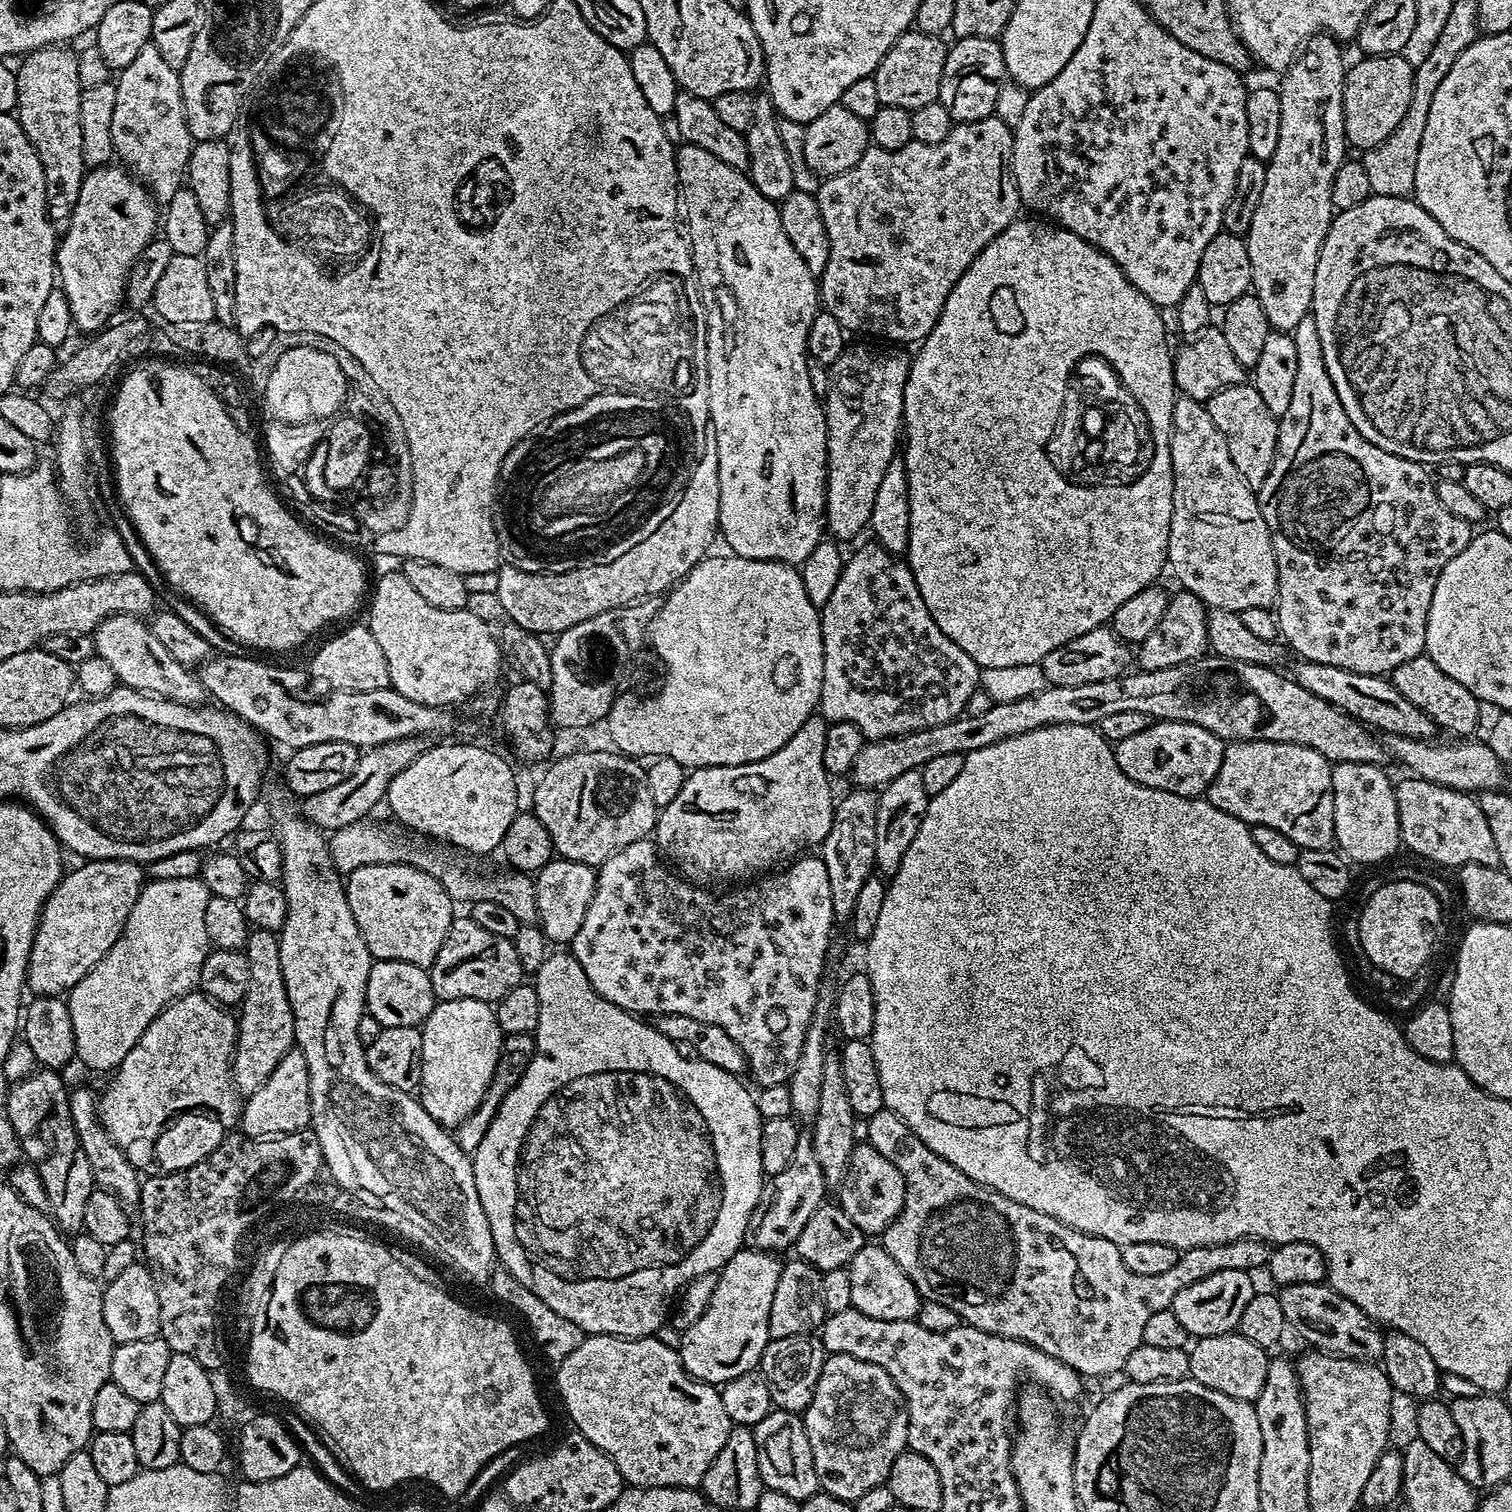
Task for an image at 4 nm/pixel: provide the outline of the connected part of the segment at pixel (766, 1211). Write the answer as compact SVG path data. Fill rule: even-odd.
M801 1134L795 1147L794 1156L786 1170L771 1177L765 1183L758 1206L750 1214L750 1222L746 1226L744 1243L758 1252L783 1253L783 1248L791 1249L795 1245L798 1234L802 1234L802 1226L810 1222L810 1214L825 1203L826 1185L822 1166L818 1166L811 1135Z

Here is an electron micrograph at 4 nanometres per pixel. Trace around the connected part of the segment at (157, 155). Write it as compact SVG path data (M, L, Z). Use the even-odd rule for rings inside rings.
M150 42L138 50L130 66L115 77L114 119L110 138L115 159L135 176L157 201L166 202L185 183L188 159L194 147L182 106L180 74L171 68Z

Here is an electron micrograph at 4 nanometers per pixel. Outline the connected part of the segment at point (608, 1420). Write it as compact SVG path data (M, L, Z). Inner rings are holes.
M585 1335L584 1340L565 1360L559 1361L556 1372L556 1388L560 1391L560 1400L564 1403L564 1408L568 1411L568 1416L572 1419L571 1427L575 1431L582 1433L587 1440L594 1442L598 1450L605 1452L618 1466L622 1474L625 1485L634 1488L696 1488L703 1485L706 1470L710 1468L710 1463L718 1456L718 1451L722 1450L723 1443L726 1442L729 1430L732 1429L733 1422L723 1409L722 1398L719 1389L712 1384L703 1384L690 1375L684 1364L680 1360L679 1351L668 1344L663 1344L656 1336L641 1336L639 1338L629 1338L626 1336L593 1336Z

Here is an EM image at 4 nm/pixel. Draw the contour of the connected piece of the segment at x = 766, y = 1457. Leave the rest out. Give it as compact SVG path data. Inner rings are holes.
M773 1410L752 1428L752 1433L758 1446L758 1470L765 1489L786 1494L787 1498L799 1502L821 1491L814 1470L814 1454L810 1454L810 1438L806 1438L803 1419L797 1413Z

